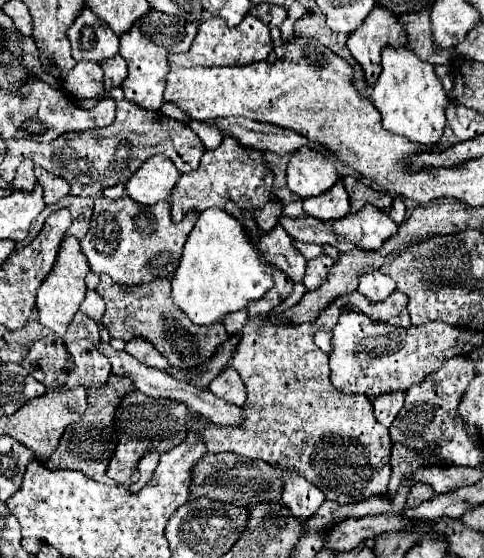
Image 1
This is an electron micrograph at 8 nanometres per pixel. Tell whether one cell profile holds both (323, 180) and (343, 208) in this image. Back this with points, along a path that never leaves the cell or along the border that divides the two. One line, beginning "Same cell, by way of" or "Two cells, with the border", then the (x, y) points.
Two cells, with the border (302, 199), (323, 195), (323, 192), (326, 192), (338, 183), (340, 176)

